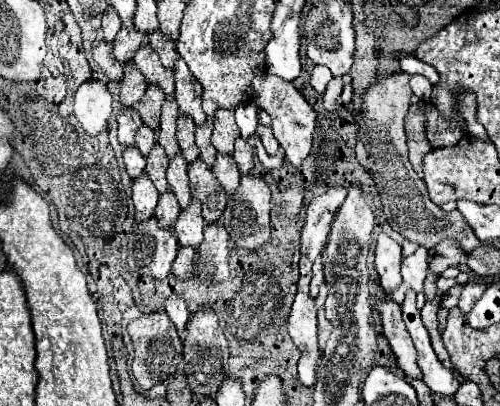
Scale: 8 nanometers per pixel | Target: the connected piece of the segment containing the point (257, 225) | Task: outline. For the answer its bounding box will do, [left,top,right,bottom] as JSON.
[223,175,271,251]

